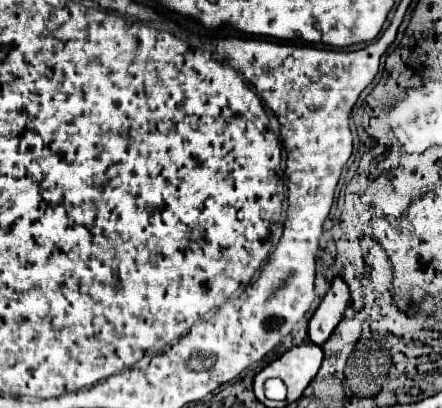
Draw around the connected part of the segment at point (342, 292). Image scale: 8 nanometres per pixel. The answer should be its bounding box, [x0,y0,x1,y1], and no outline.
[309,278,349,344]

